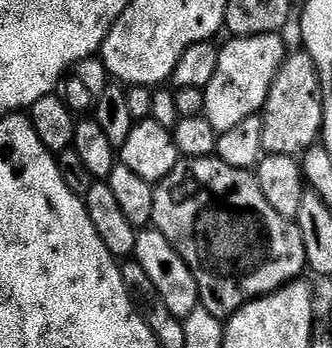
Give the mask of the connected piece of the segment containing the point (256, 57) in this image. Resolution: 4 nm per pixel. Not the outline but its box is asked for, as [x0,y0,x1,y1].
[204,32,288,133]

